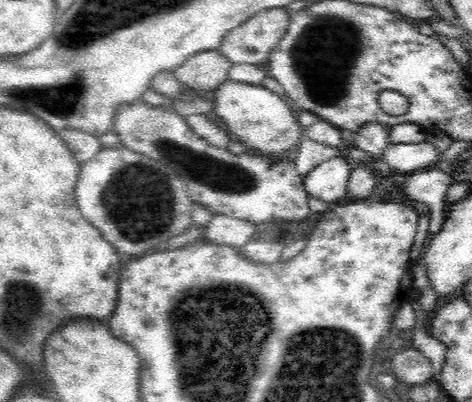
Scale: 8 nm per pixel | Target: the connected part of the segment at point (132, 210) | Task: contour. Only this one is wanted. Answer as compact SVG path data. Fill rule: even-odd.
M124 146L102 148L94 158L80 164L74 194L82 216L101 232L117 254L124 256L144 254L195 223L191 215L193 202L179 172Z

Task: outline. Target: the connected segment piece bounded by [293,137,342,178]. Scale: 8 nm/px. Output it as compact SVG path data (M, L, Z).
M302 137L300 144L293 153L296 171L304 178L316 165L322 164L325 160L334 158L342 152L342 147L330 148L321 142L314 142Z

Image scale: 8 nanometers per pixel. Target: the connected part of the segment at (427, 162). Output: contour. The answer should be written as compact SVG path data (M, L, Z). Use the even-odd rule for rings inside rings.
M426 141L418 144L392 144L390 142L384 150L384 160L402 178L410 172L439 164L440 152L434 144Z

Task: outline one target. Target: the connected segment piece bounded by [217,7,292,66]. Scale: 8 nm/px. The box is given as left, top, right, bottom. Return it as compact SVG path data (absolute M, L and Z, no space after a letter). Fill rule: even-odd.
M272 8L246 20L245 24L232 29L222 40L220 48L217 50L222 53L224 59L232 64L255 64L265 65L267 59L271 56L272 50L280 44L284 38L284 33L290 28L292 18L288 15L288 9Z

